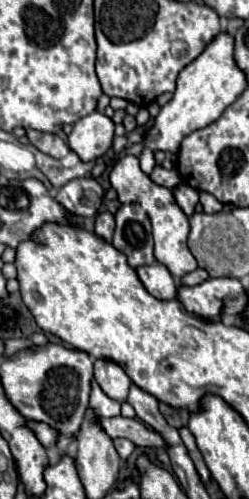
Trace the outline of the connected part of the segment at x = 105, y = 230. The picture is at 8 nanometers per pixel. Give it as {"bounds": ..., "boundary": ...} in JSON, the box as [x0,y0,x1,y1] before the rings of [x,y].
{"bounds":[95,212,115,242],"boundary":[[[101,212],[95,220],[95,234],[101,236],[103,240],[111,242],[111,236],[113,236],[113,228],[115,228],[115,218],[111,212]]]}

